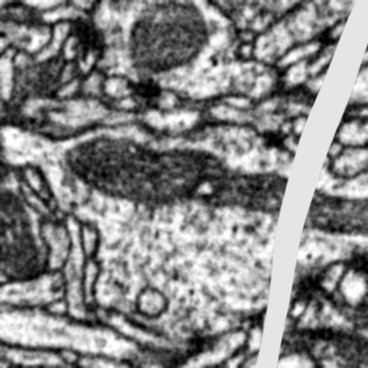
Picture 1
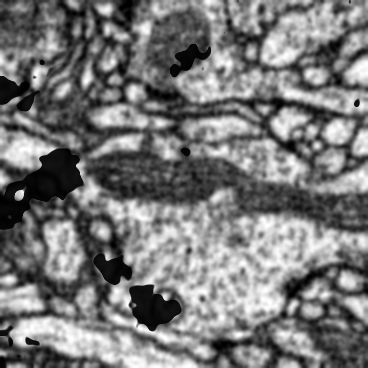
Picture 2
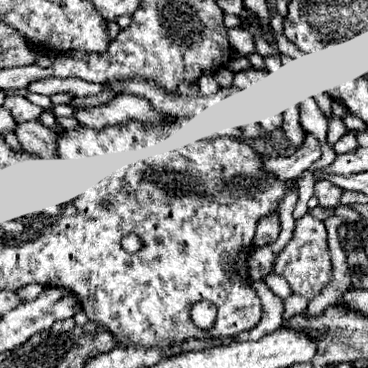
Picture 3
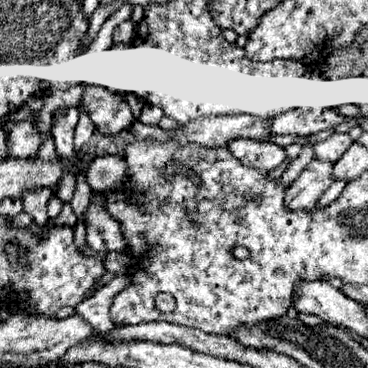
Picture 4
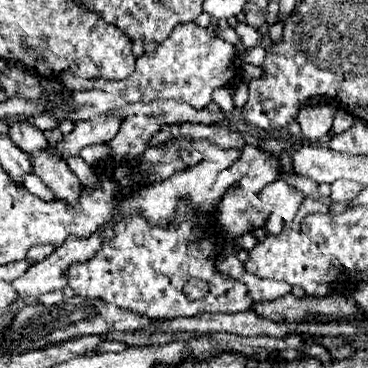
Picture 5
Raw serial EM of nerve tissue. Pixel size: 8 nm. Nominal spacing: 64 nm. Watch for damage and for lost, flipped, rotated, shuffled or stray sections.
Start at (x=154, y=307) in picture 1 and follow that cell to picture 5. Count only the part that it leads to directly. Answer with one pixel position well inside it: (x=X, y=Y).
(x=195, y=290)

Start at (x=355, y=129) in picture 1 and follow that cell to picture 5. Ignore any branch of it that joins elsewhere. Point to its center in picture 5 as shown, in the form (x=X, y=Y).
(x=28, y=140)

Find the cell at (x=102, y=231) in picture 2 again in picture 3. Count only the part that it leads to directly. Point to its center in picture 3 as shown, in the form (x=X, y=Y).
(x=267, y=230)

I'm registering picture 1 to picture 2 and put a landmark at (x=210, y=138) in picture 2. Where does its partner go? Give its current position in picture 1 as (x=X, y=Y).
(x=194, y=132)

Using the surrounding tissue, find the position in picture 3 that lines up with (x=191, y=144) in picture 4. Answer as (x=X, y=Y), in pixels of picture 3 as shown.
(x=171, y=109)

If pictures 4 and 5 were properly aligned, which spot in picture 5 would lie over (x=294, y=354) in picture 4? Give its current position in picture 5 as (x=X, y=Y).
(x=63, y=337)

